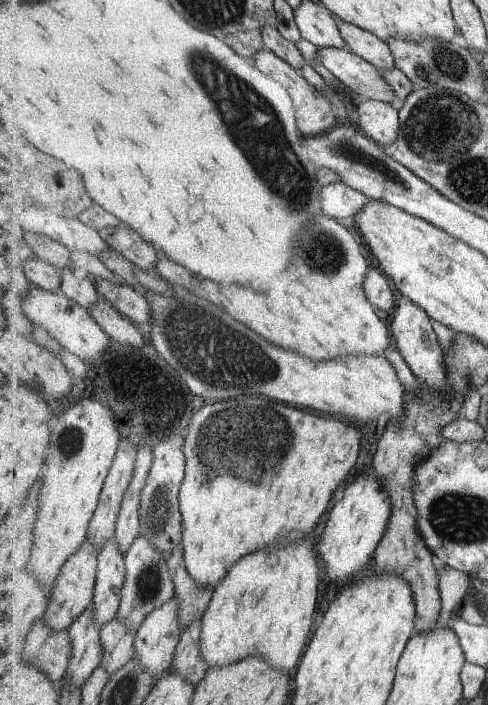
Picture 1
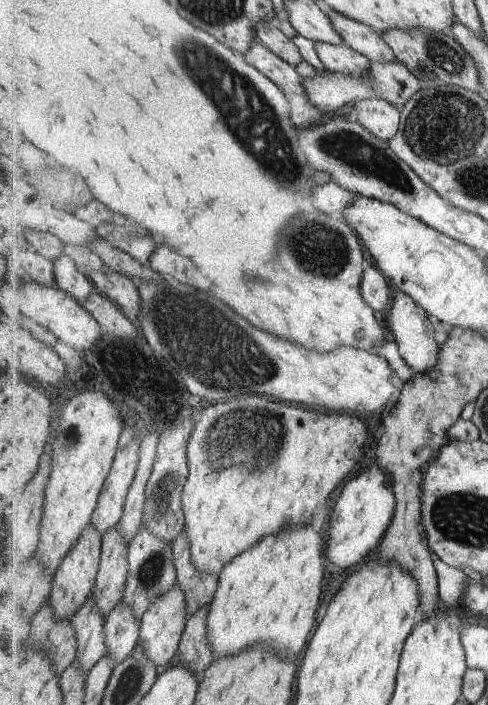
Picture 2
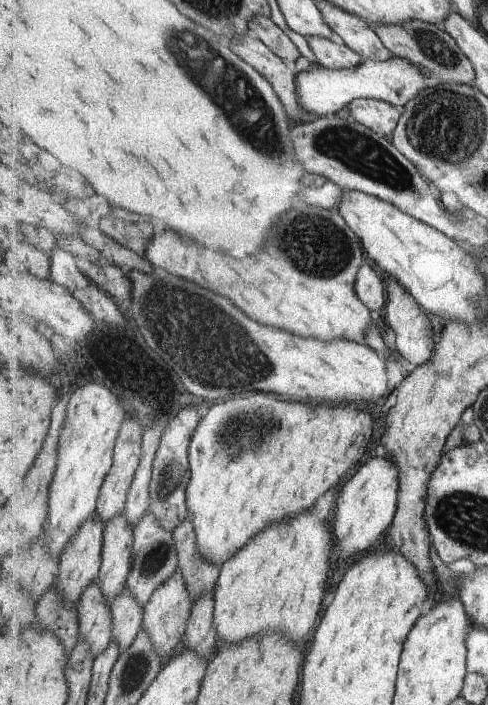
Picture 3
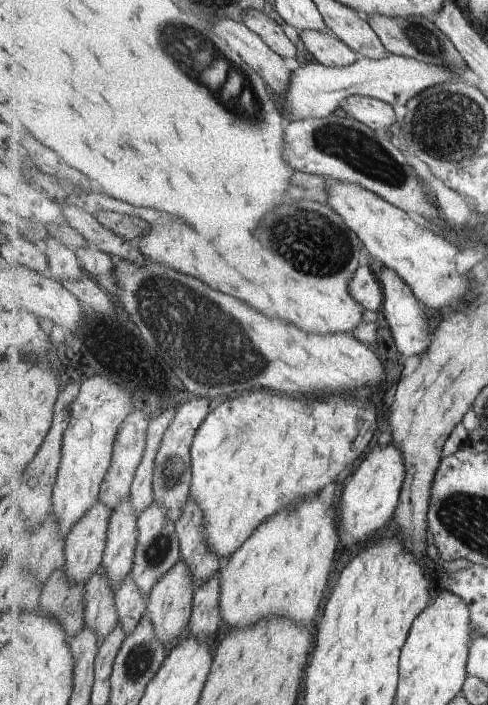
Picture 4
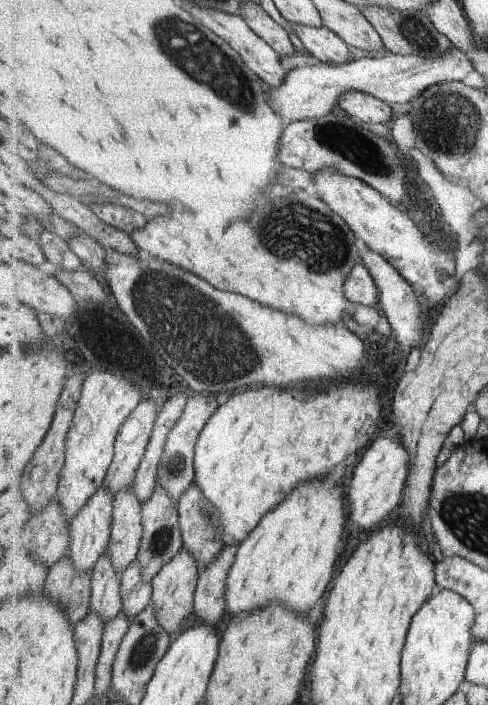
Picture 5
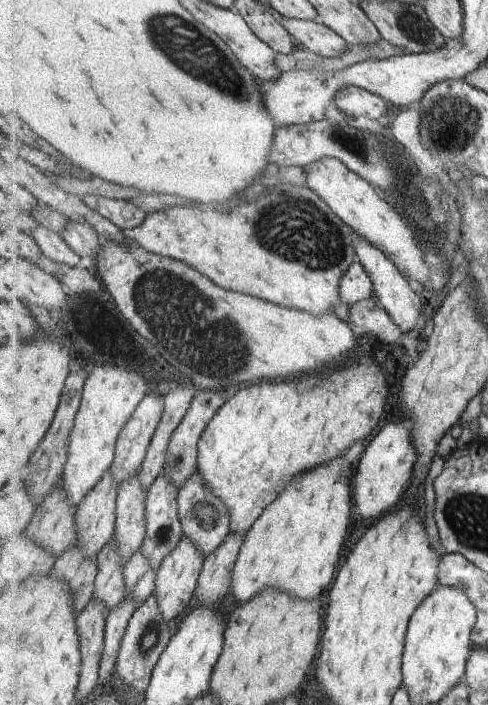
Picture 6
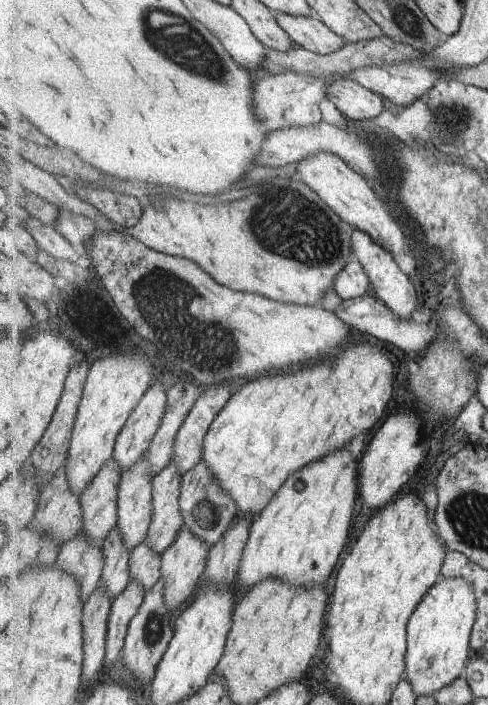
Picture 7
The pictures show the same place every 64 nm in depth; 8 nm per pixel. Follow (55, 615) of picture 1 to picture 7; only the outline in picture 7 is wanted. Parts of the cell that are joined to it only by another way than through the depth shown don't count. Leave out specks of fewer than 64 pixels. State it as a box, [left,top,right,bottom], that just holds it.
[82,458,123,546]

